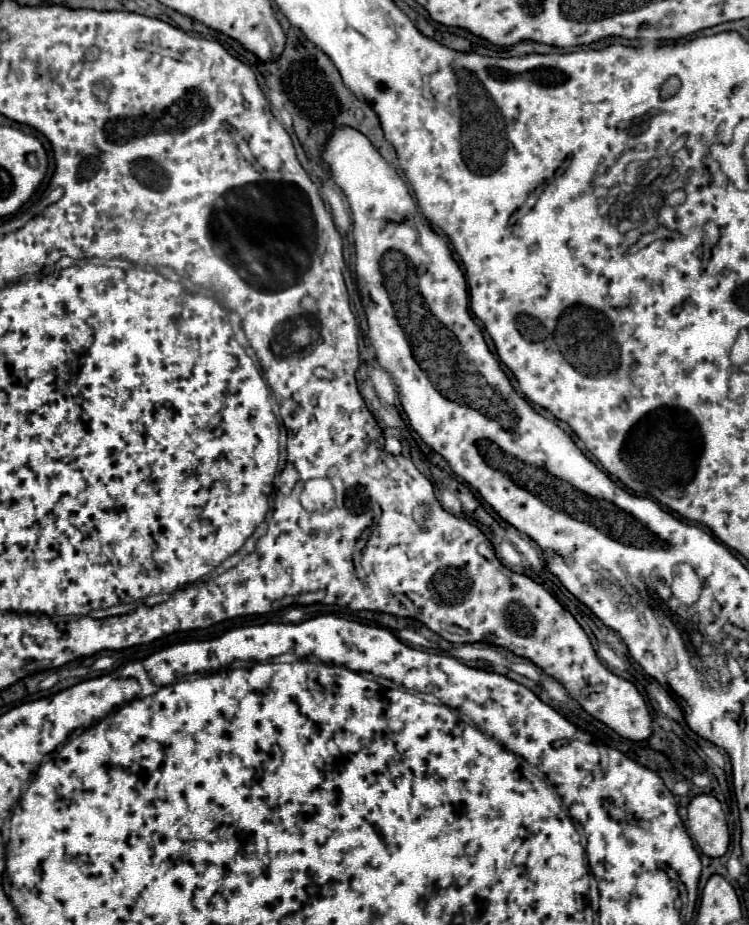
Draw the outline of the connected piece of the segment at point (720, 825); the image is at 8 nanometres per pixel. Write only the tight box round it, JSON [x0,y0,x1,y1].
[686,794,729,856]

